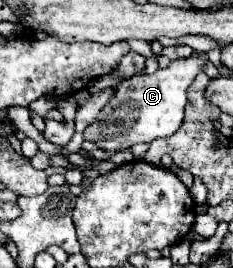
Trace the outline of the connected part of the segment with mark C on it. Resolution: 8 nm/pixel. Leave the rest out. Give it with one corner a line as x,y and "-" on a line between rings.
192,56
174,60
168,68
156,70
154,74
138,74
130,80
122,80
122,84
118,84
118,92
114,92
114,100
102,108
102,116
98,116
94,124
86,126
84,140
94,142
106,152
118,152
140,142
152,142
154,138
174,134
184,118
186,90
200,72
202,64
204,56

